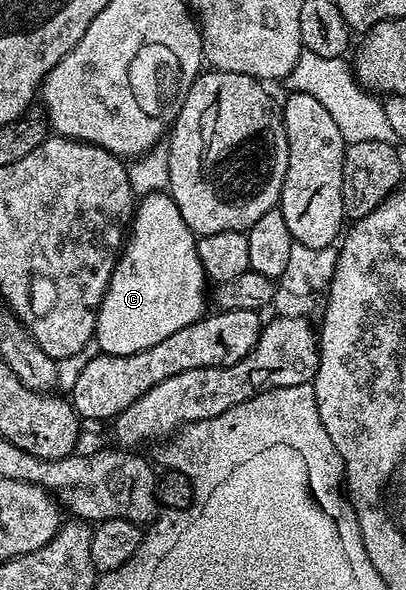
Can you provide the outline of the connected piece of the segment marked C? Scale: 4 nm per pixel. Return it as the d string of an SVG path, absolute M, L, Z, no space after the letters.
M153 193L151 196L143 197L135 205L130 231L122 245L116 268L112 271L108 289L100 303L100 309L96 312L94 343L103 355L125 356L150 350L150 346L158 346L158 342L170 338L170 334L182 330L182 326L190 326L205 315L206 277L202 264L198 262L196 241L197 237L186 226L186 222L182 222L182 214L178 214L178 206L171 195Z

